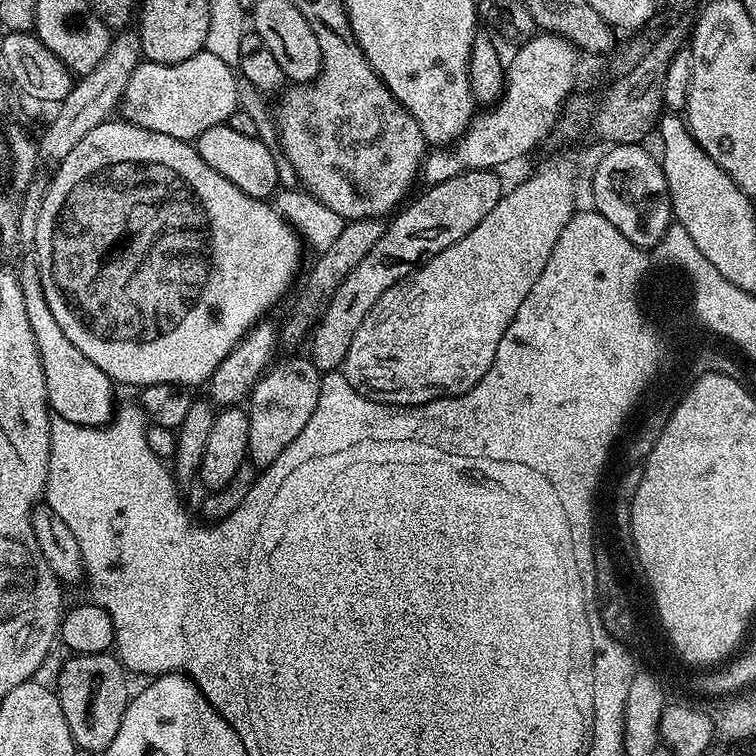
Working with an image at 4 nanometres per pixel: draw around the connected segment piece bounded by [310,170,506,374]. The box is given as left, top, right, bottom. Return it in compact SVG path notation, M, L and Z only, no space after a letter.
M492 170L460 172L454 178L446 178L446 182L425 187L425 192L416 201L413 199L391 217L392 224L390 220L382 238L374 244L370 254L366 254L366 258L346 274L319 313L318 323L310 333L310 359L320 373L337 371L343 365L346 350L350 350L350 342L354 342L362 318L366 318L386 290L430 262L430 258L442 254L446 246L454 246L458 238L466 238L466 234L470 234L470 230L474 230L474 226L478 226L494 206L498 206L506 188L500 185L496 175Z

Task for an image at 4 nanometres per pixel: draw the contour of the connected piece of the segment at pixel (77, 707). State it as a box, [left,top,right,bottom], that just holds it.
[54,652,129,754]

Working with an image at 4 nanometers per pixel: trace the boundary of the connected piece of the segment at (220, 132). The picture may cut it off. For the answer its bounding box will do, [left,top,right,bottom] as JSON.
[194,123,280,200]

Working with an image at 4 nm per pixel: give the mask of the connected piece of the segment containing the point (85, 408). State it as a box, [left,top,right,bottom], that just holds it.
[17,252,116,428]

